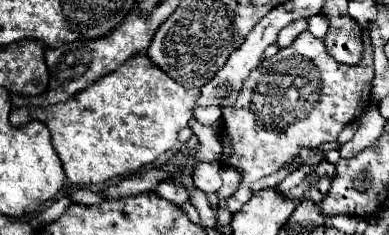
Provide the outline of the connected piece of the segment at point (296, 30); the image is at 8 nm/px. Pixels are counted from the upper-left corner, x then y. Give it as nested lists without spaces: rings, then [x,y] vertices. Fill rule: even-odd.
[[[300,19],[300,21],[292,21],[288,27],[284,27],[278,35],[278,45],[280,47],[288,47],[292,43],[292,39],[296,39],[304,29],[308,27],[308,21],[306,19]]]

